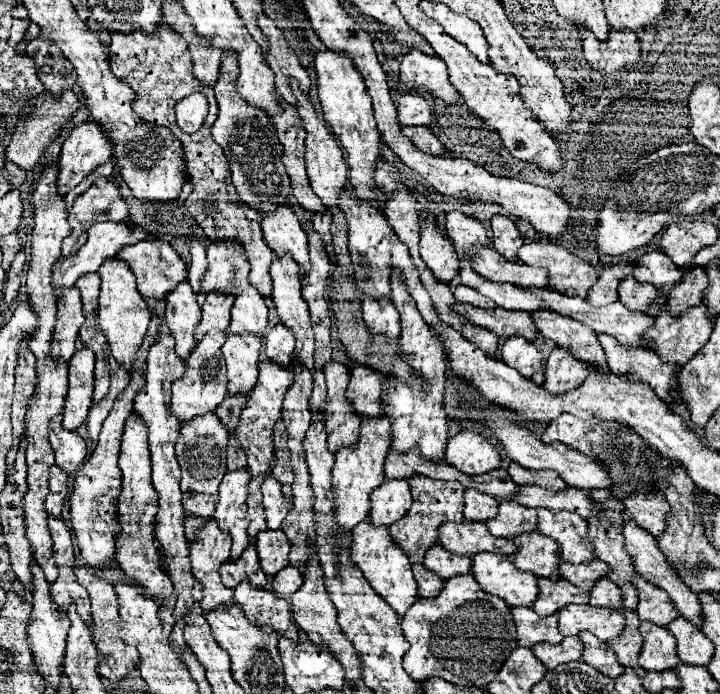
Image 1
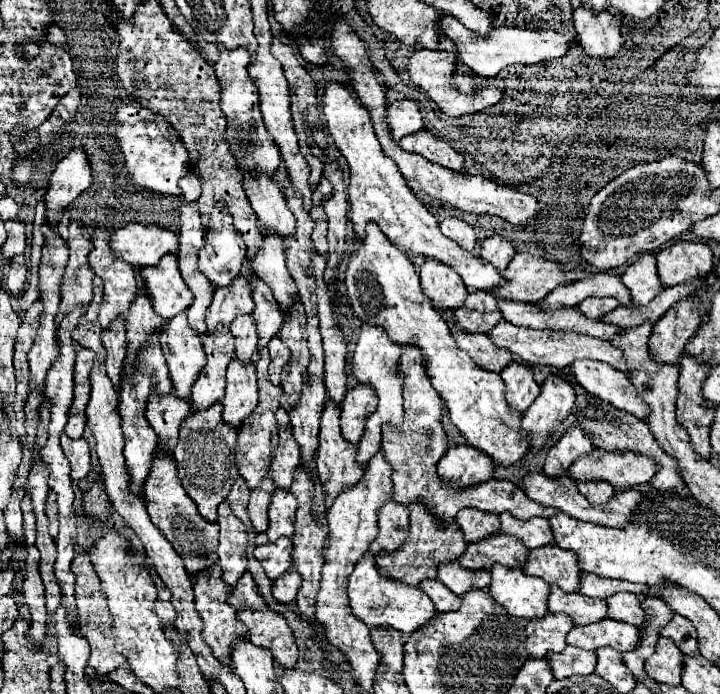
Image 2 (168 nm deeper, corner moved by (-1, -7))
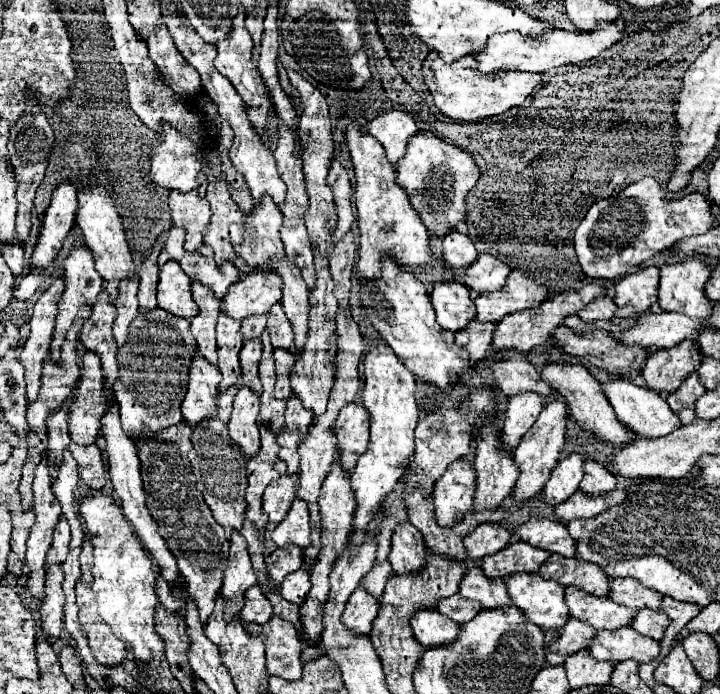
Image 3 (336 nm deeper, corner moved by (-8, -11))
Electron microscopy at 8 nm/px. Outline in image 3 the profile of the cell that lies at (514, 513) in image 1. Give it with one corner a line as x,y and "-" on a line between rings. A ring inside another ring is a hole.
530,518
526,524
522,524
516,530
518,538
542,548
550,554
560,554
564,558
572,558
576,554
574,538
568,534
566,524
546,520
546,518

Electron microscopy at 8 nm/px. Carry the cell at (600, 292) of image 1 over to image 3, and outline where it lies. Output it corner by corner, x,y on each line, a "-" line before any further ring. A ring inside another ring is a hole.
604,294
604,296
598,296
594,298
590,304
586,304
578,316
584,320
584,322
596,322
596,320
610,320
616,312
616,304
612,300
610,294

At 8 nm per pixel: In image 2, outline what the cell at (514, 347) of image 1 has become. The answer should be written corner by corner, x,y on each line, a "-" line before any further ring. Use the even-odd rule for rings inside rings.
511,362
503,372
501,378
507,384
507,400
509,406
517,412
525,412
533,400
539,396
539,384
533,378
533,372
523,362

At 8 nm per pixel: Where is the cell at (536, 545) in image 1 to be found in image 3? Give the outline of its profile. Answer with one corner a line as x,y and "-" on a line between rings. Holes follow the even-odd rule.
552,554
540,568
542,578
552,578
564,586
576,584
584,588
584,592
592,596
608,596
610,594
610,578
592,562
584,562
580,558
562,558

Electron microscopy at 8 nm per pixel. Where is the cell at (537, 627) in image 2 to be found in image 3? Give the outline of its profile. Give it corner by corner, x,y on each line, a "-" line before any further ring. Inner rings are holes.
570,618
564,628
558,630
546,630
546,662
552,666
564,664
566,656
588,648
592,638
596,636
596,630
576,618

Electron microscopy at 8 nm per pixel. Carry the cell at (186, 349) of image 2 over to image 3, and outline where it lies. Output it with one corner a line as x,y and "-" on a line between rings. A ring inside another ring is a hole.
196,354
190,368
190,384
182,402
182,416
194,428
202,420
216,416
216,398
220,386
220,370

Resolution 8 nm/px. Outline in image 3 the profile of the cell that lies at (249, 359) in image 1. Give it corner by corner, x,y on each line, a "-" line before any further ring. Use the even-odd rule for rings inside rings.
240,388
234,398
232,418
228,422
230,438
244,450
246,458
252,458
260,450
260,434
256,426
256,416
260,410
260,396
250,388

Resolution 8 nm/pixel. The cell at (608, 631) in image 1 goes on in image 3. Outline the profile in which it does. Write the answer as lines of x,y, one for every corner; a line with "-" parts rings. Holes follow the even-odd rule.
620,628
620,630
600,630
592,644
590,654
596,660
608,660
608,662
624,662
624,660
636,660
640,664
652,662
660,654
660,644
652,638
646,638
638,634
634,628

